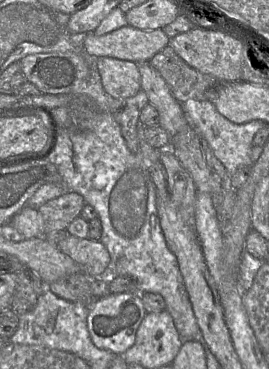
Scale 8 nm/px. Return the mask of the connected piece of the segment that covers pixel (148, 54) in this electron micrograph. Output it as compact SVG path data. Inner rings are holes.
M126 25L101 36L87 33L83 48L92 57L112 57L143 64L149 63L169 40L163 29L141 30Z

